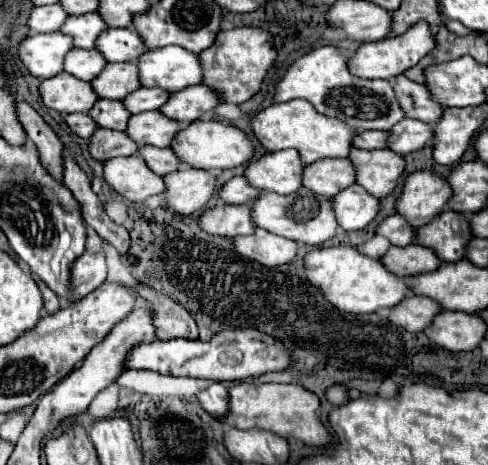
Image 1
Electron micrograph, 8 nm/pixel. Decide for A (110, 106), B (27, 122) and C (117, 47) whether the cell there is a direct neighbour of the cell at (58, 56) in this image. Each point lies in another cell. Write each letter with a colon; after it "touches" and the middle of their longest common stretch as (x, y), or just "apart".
A: apart
B: apart
C: apart

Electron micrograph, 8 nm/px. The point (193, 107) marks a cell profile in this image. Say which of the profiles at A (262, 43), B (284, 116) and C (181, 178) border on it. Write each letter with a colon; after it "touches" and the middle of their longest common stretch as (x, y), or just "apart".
A: touches (214, 89)
B: apart
C: apart

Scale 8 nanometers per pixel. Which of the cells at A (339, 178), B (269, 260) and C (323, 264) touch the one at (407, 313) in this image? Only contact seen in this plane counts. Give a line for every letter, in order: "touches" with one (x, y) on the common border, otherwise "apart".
A: apart
B: apart
C: touches (400, 302)

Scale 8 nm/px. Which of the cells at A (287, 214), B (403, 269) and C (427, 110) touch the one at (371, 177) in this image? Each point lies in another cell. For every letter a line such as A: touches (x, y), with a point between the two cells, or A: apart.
A: apart
B: apart
C: apart

